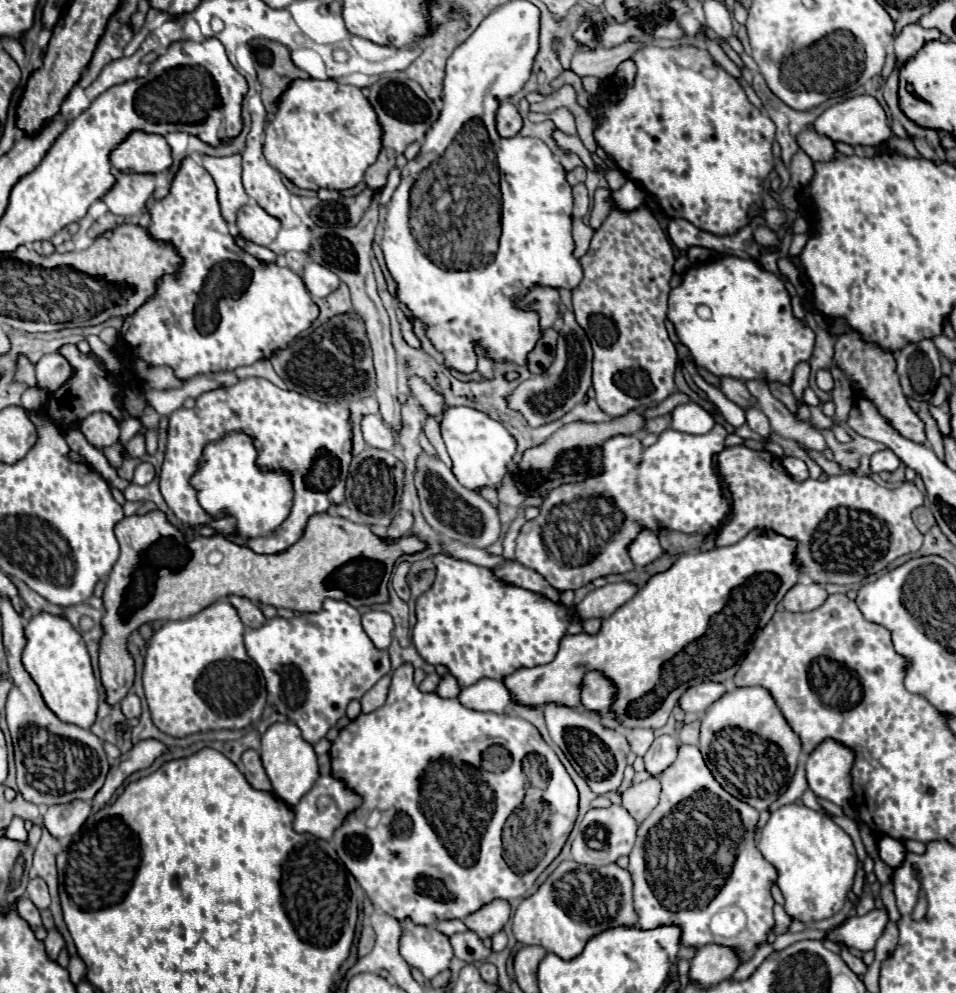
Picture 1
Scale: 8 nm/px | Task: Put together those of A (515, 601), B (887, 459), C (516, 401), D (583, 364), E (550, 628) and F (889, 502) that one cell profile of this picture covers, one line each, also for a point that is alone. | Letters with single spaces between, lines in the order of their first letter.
A E
B
C D
F

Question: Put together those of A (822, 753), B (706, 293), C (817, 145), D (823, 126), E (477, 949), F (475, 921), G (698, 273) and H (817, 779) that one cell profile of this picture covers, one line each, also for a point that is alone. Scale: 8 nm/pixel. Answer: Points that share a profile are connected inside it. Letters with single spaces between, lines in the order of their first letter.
A H
B G
C
D
E
F

